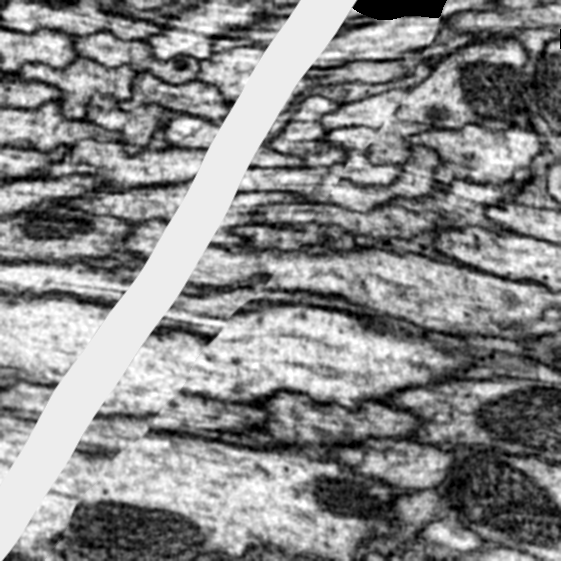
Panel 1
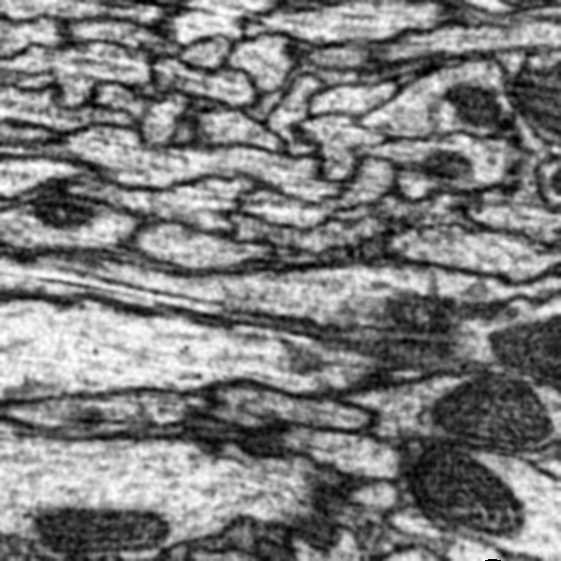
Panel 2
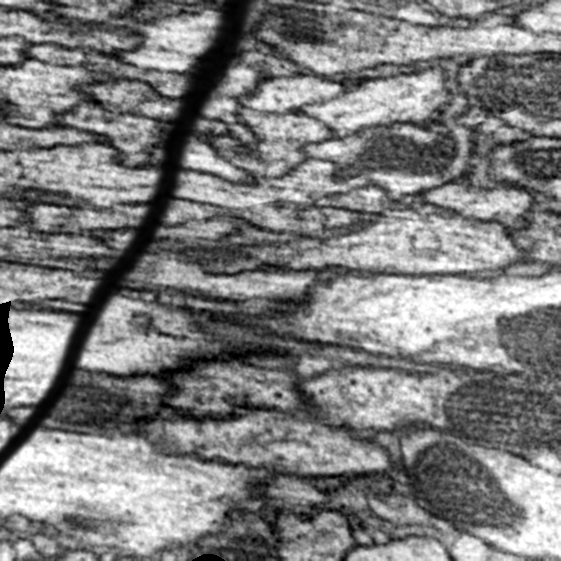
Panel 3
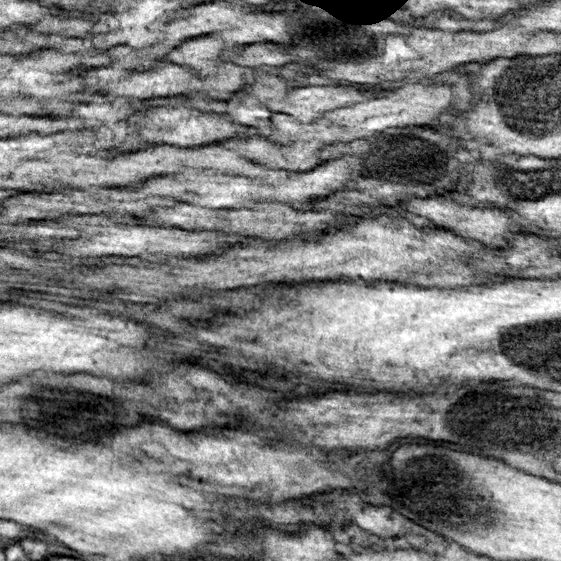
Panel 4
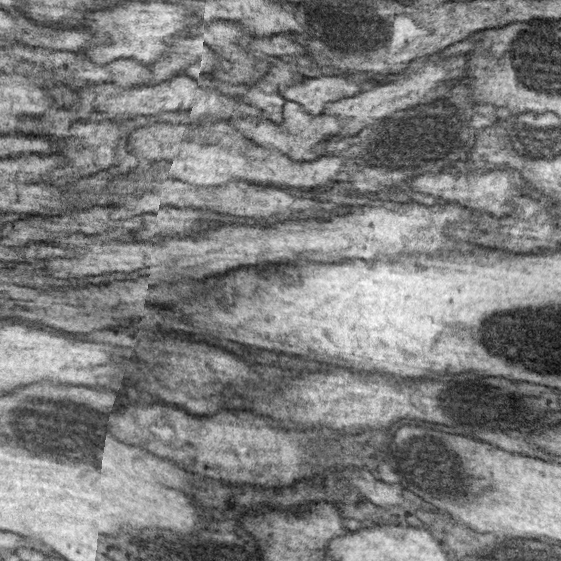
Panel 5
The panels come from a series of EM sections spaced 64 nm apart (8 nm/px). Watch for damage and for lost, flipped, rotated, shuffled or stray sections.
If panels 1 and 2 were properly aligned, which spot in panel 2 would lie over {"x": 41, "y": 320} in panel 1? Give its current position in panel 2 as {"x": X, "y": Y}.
{"x": 83, "y": 327}

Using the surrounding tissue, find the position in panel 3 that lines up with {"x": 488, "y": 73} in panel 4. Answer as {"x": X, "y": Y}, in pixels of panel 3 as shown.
{"x": 464, "y": 69}

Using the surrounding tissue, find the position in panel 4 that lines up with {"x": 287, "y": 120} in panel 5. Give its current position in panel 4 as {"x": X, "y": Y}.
{"x": 277, "y": 132}

